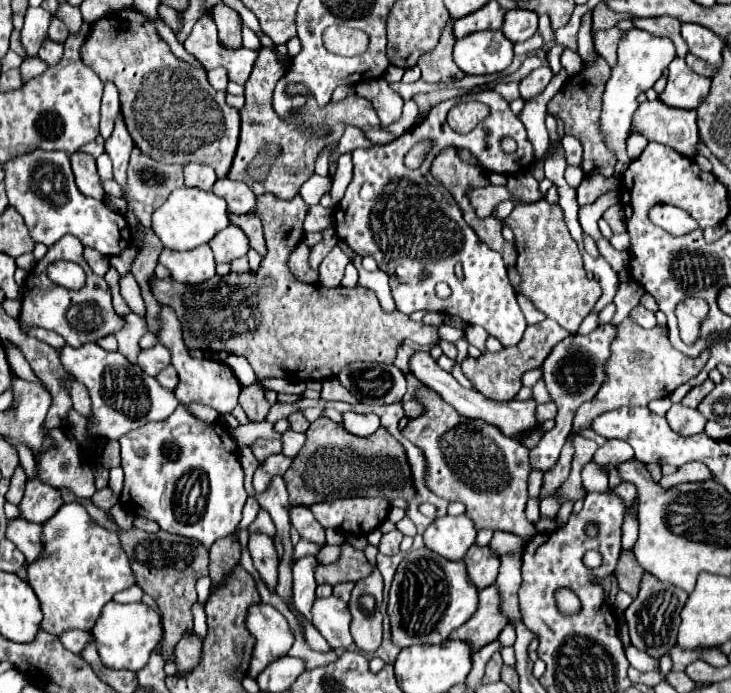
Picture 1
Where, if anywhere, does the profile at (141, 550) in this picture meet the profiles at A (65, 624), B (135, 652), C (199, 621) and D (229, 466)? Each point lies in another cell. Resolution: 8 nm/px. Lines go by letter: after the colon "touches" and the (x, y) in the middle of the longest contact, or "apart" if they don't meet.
A: touches (115, 533)
B: touches (162, 627)
C: touches (192, 614)
D: touches (186, 537)

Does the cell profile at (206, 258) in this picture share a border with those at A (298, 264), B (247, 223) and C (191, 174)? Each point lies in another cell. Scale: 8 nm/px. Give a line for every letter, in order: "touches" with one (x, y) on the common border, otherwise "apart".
A: apart
B: apart
C: apart

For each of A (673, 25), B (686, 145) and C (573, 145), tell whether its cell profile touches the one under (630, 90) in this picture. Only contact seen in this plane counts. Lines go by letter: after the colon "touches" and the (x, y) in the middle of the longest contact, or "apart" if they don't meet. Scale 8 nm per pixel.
A: touches (660, 36)
B: touches (631, 118)
C: apart

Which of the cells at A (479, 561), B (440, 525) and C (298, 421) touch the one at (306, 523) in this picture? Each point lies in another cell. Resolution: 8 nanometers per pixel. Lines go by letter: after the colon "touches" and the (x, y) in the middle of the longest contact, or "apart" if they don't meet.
A: apart
B: apart
C: apart

